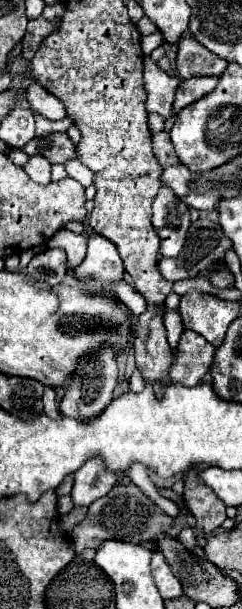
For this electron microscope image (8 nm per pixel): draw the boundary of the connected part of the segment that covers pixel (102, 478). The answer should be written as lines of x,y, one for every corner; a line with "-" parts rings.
98,458
88,460
74,474
74,488
70,494
74,508
90,506
94,500
106,496
114,484
116,484
116,474
104,470
102,460
98,460

